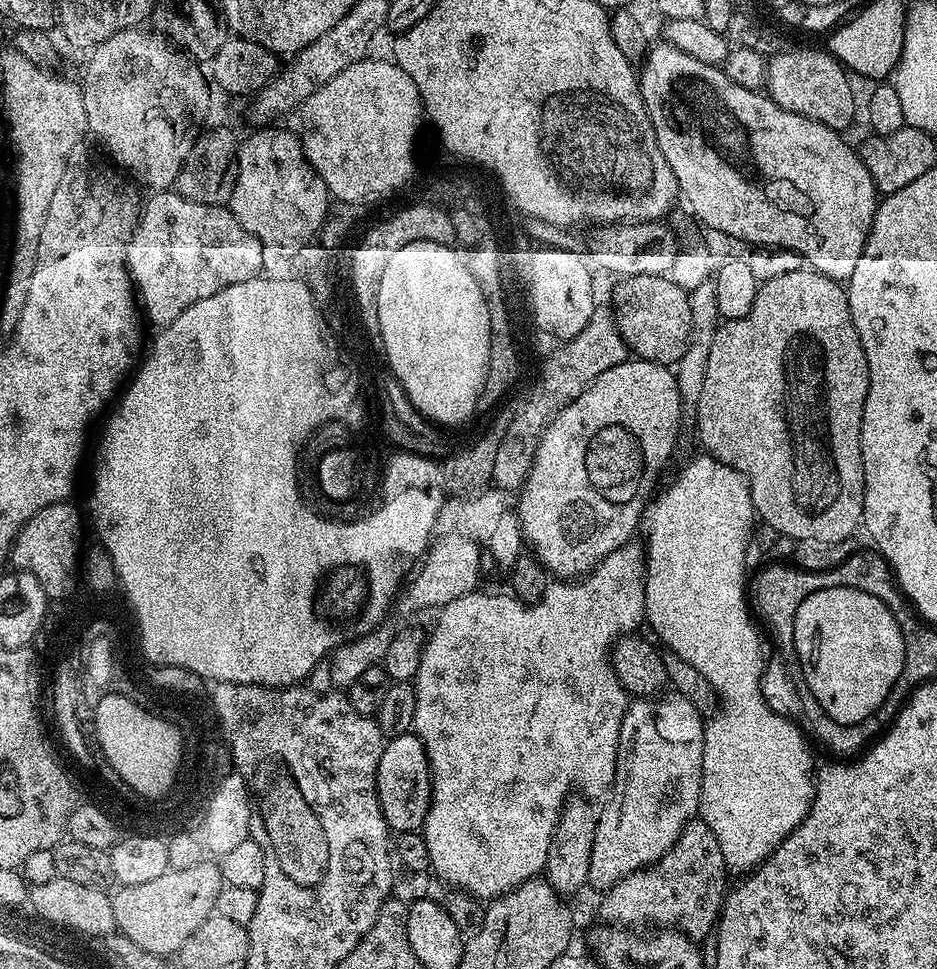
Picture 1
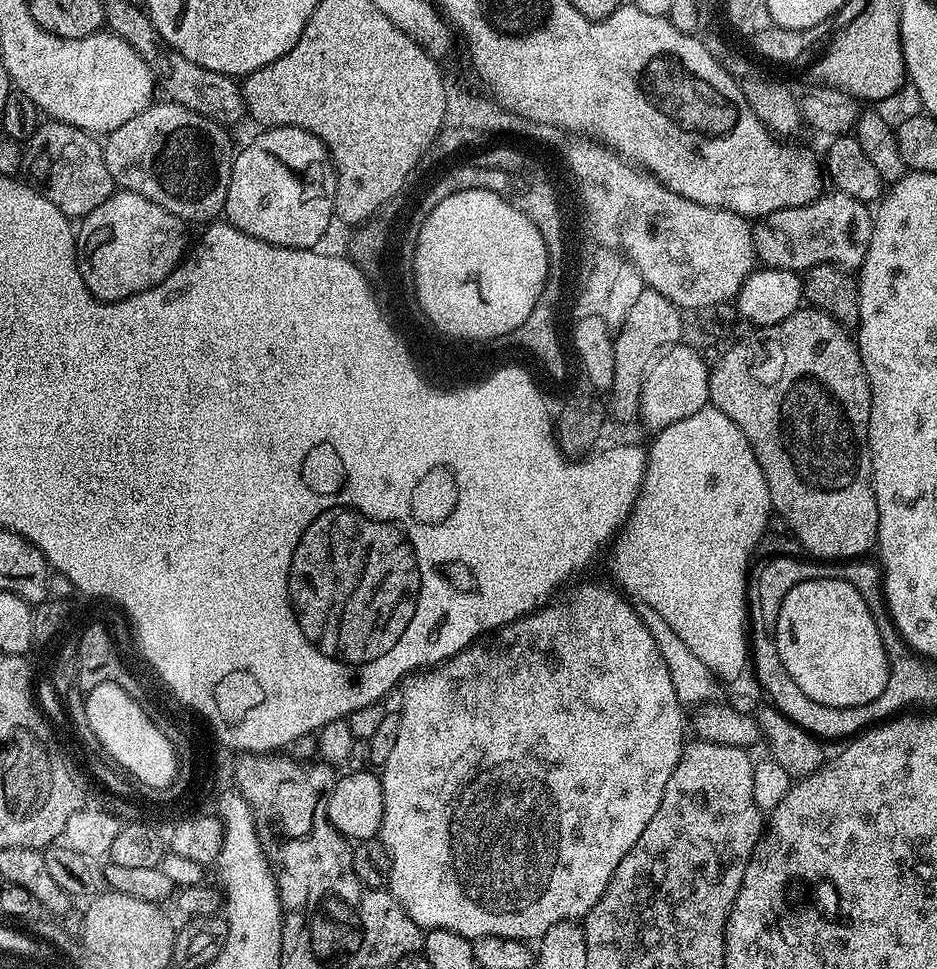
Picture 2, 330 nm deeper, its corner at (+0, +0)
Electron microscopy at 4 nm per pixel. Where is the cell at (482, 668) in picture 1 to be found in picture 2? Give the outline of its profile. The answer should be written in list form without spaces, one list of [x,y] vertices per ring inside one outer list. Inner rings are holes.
[[[580,584],[573,592],[565,591],[559,598],[553,599],[544,607],[531,612],[529,616],[520,616],[514,622],[497,628],[495,632],[481,636],[471,646],[463,648],[450,659],[443,660],[441,664],[429,667],[427,670],[417,670],[411,676],[405,676],[399,685],[398,739],[394,742],[394,750],[390,754],[390,758],[386,758],[386,762],[382,765],[382,771],[379,773],[382,782],[384,813],[382,814],[382,826],[378,838],[384,843],[390,854],[390,878],[388,879],[387,891],[391,892],[392,897],[403,906],[408,917],[418,927],[425,930],[433,928],[454,930],[454,934],[467,936],[471,941],[477,940],[479,936],[501,936],[525,942],[539,941],[540,937],[546,934],[546,930],[550,930],[558,922],[563,920],[579,921],[587,916],[589,910],[598,902],[598,898],[602,898],[614,870],[618,870],[618,862],[622,862],[622,858],[626,858],[626,854],[630,854],[630,846],[634,846],[634,842],[638,842],[638,838],[642,838],[642,830],[646,830],[650,818],[654,818],[654,814],[658,810],[658,802],[662,802],[662,793],[666,790],[666,782],[670,782],[670,774],[674,774],[674,766],[678,766],[680,755],[684,752],[686,743],[686,737],[684,737],[685,709],[674,692],[670,671],[667,669],[666,663],[663,662],[662,654],[659,653],[654,638],[650,636],[650,630],[643,624],[635,607],[615,587],[612,588],[603,588],[600,584]]]

